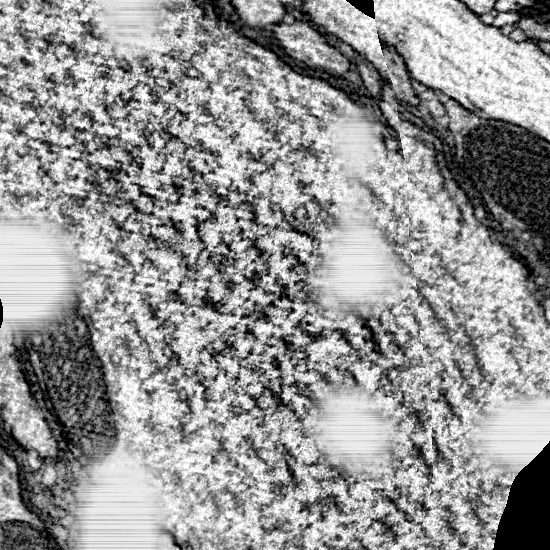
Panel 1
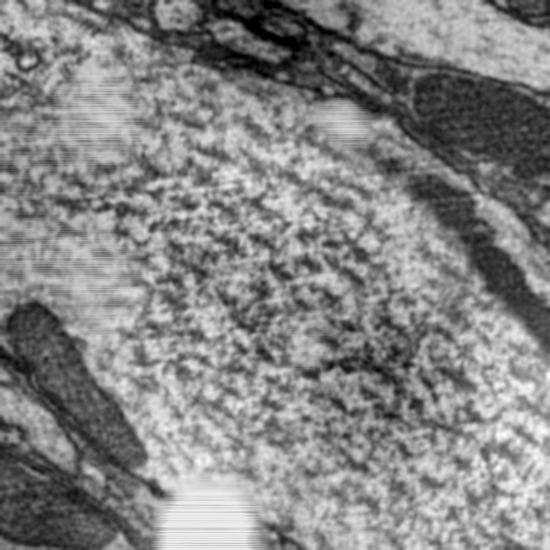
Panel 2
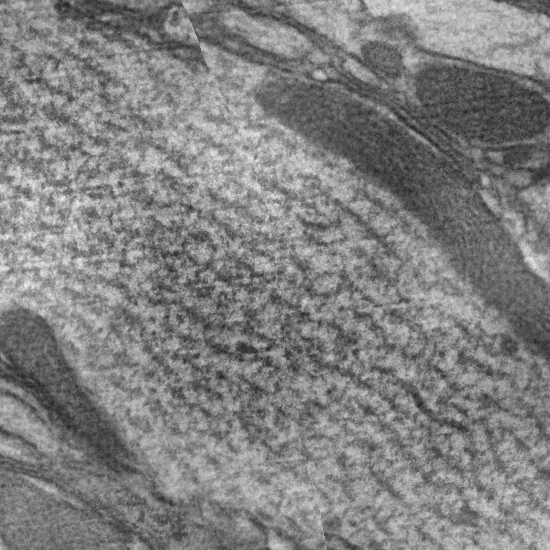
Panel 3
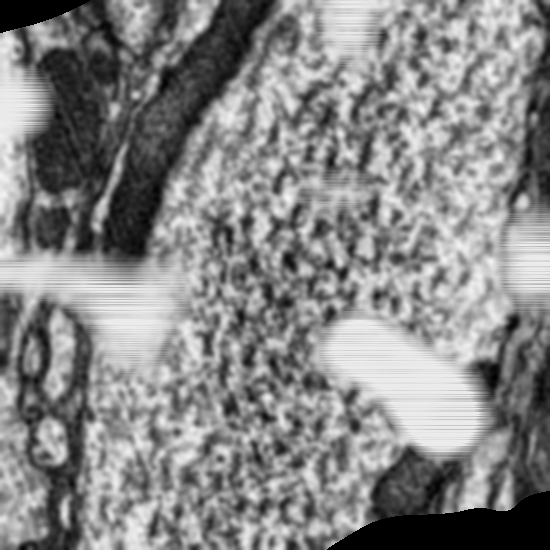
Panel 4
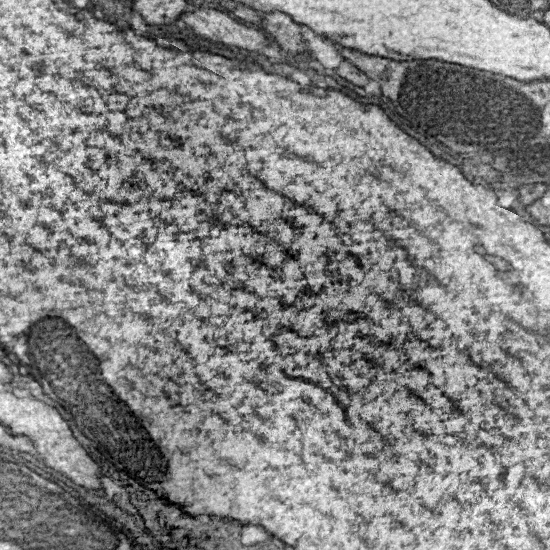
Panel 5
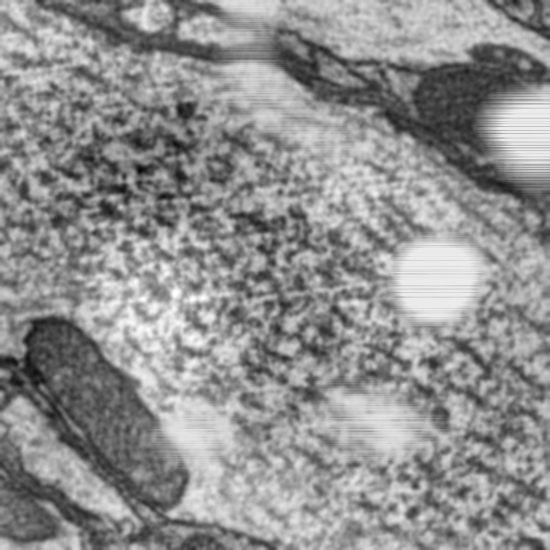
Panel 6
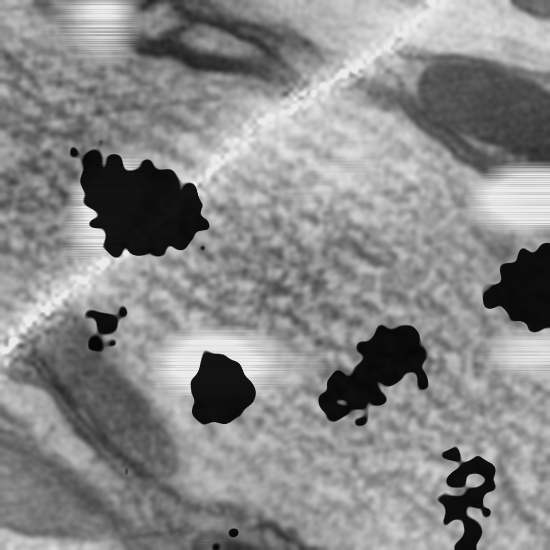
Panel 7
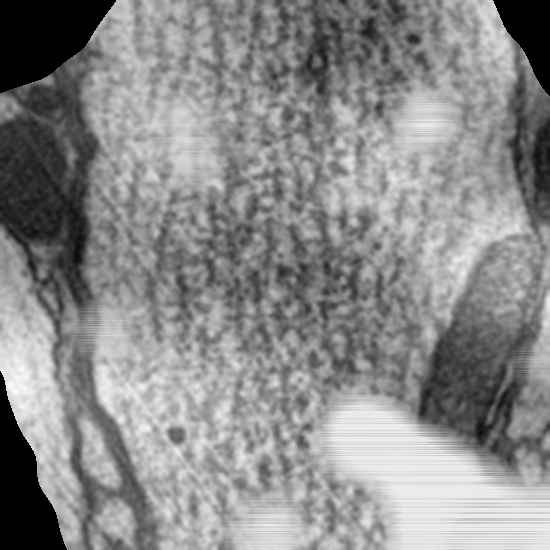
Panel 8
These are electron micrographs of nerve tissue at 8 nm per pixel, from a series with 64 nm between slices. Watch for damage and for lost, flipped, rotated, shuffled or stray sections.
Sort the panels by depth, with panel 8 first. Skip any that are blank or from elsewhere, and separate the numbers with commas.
8, 6, 1, 7, 5, 2, 4, 3

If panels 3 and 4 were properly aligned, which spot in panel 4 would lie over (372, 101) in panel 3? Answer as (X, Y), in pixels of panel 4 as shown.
(93, 225)

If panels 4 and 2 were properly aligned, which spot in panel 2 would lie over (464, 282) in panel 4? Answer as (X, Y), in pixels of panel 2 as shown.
(213, 454)

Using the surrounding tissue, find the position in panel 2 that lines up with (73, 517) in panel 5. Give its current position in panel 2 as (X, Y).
(61, 510)

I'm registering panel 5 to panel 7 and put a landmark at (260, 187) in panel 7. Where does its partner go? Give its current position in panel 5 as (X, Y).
(264, 204)

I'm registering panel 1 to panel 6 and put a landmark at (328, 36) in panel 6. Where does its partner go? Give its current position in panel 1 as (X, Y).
(409, 52)

